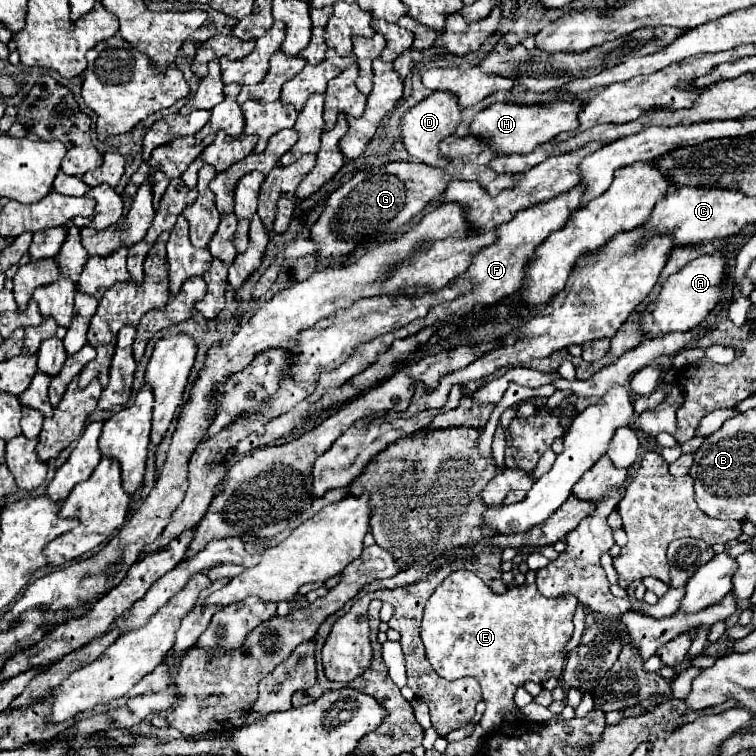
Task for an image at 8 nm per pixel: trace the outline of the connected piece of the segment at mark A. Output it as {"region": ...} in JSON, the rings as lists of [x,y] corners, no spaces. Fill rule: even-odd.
{"region":[[[722,252],[698,256],[694,262],[688,262],[678,274],[672,274],[658,294],[656,302],[646,308],[646,336],[658,338],[668,332],[688,332],[698,326],[720,302],[722,282],[726,276],[726,258]]]}

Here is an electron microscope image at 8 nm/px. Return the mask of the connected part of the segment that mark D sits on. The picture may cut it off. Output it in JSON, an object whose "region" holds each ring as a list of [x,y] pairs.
{"region":[[[436,90],[428,98],[418,102],[414,108],[410,108],[404,114],[402,122],[400,122],[400,134],[402,134],[404,146],[406,146],[408,154],[412,156],[412,160],[414,162],[424,162],[428,166],[442,166],[442,164],[446,164],[444,158],[440,156],[438,144],[444,138],[448,138],[458,128],[460,122],[462,122],[462,114],[460,114],[458,100],[456,100],[454,94],[448,94],[448,92]]]}

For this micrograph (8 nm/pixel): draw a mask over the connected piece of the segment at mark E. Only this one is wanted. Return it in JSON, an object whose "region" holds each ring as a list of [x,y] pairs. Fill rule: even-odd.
{"region":[[[464,570],[452,572],[430,596],[420,636],[426,646],[426,658],[432,668],[446,680],[458,680],[458,676],[474,676],[482,686],[482,698],[486,702],[486,712],[480,726],[486,732],[494,732],[502,726],[500,712],[512,712],[514,692],[520,684],[532,680],[542,684],[548,678],[558,678],[564,670],[564,646],[572,638],[574,626],[572,616],[578,600],[572,594],[546,598],[538,592],[536,584],[516,584],[504,594],[494,594],[476,574],[464,574]]]}

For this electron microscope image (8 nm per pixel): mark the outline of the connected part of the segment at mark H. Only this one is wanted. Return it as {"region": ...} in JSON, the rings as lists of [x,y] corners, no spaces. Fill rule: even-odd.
{"region":[[[556,100],[544,104],[510,104],[510,102],[494,102],[486,110],[482,110],[472,122],[472,134],[494,144],[494,150],[504,154],[528,154],[536,146],[542,146],[554,140],[562,132],[576,130],[578,112],[586,106],[586,100]]]}

